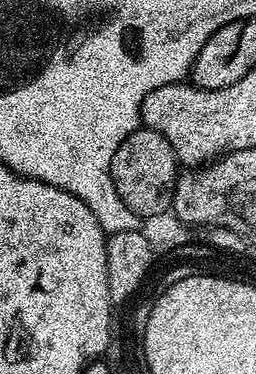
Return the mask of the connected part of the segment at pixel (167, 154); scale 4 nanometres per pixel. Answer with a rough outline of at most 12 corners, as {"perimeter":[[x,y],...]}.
{"perimeter":[[144,125],[115,149],[111,177],[142,220],[172,208],[177,154]]}

